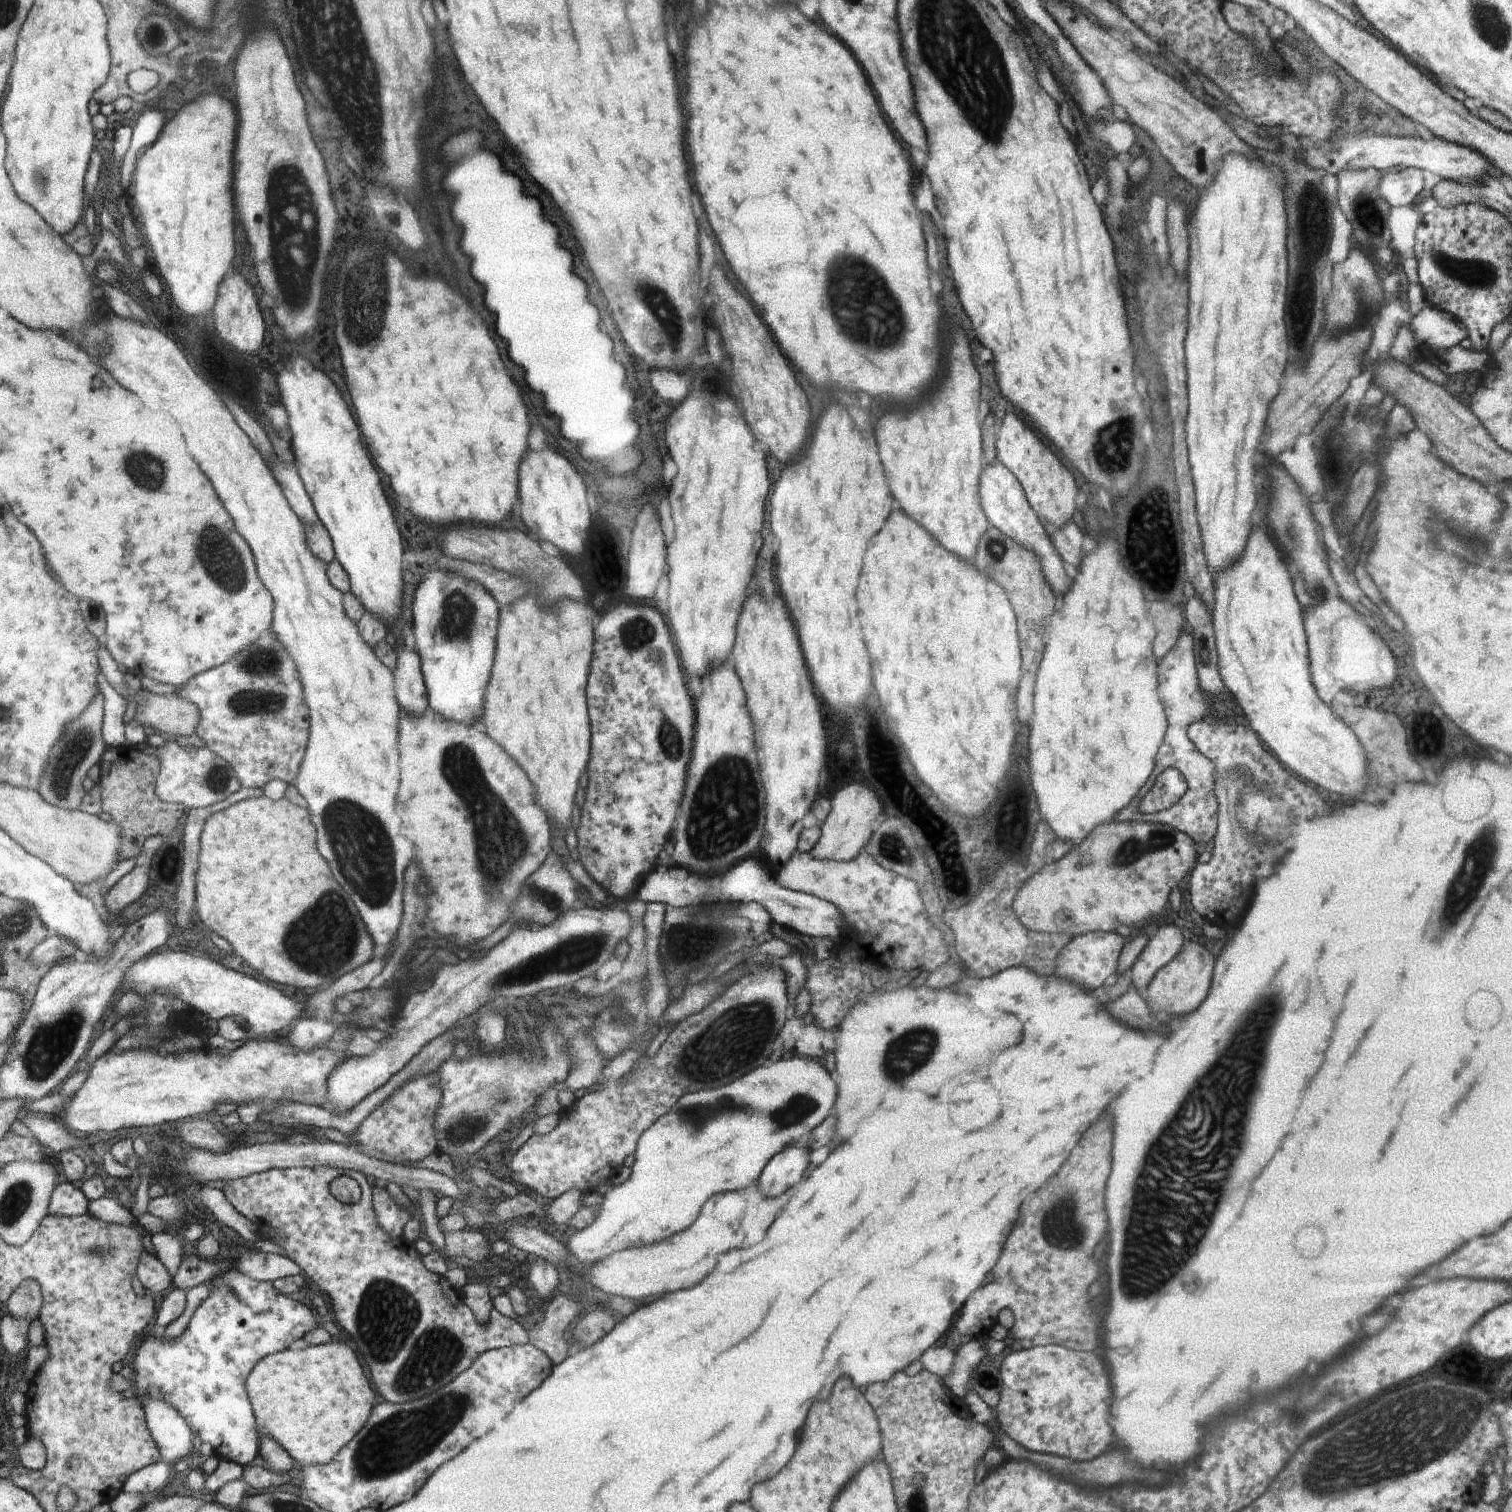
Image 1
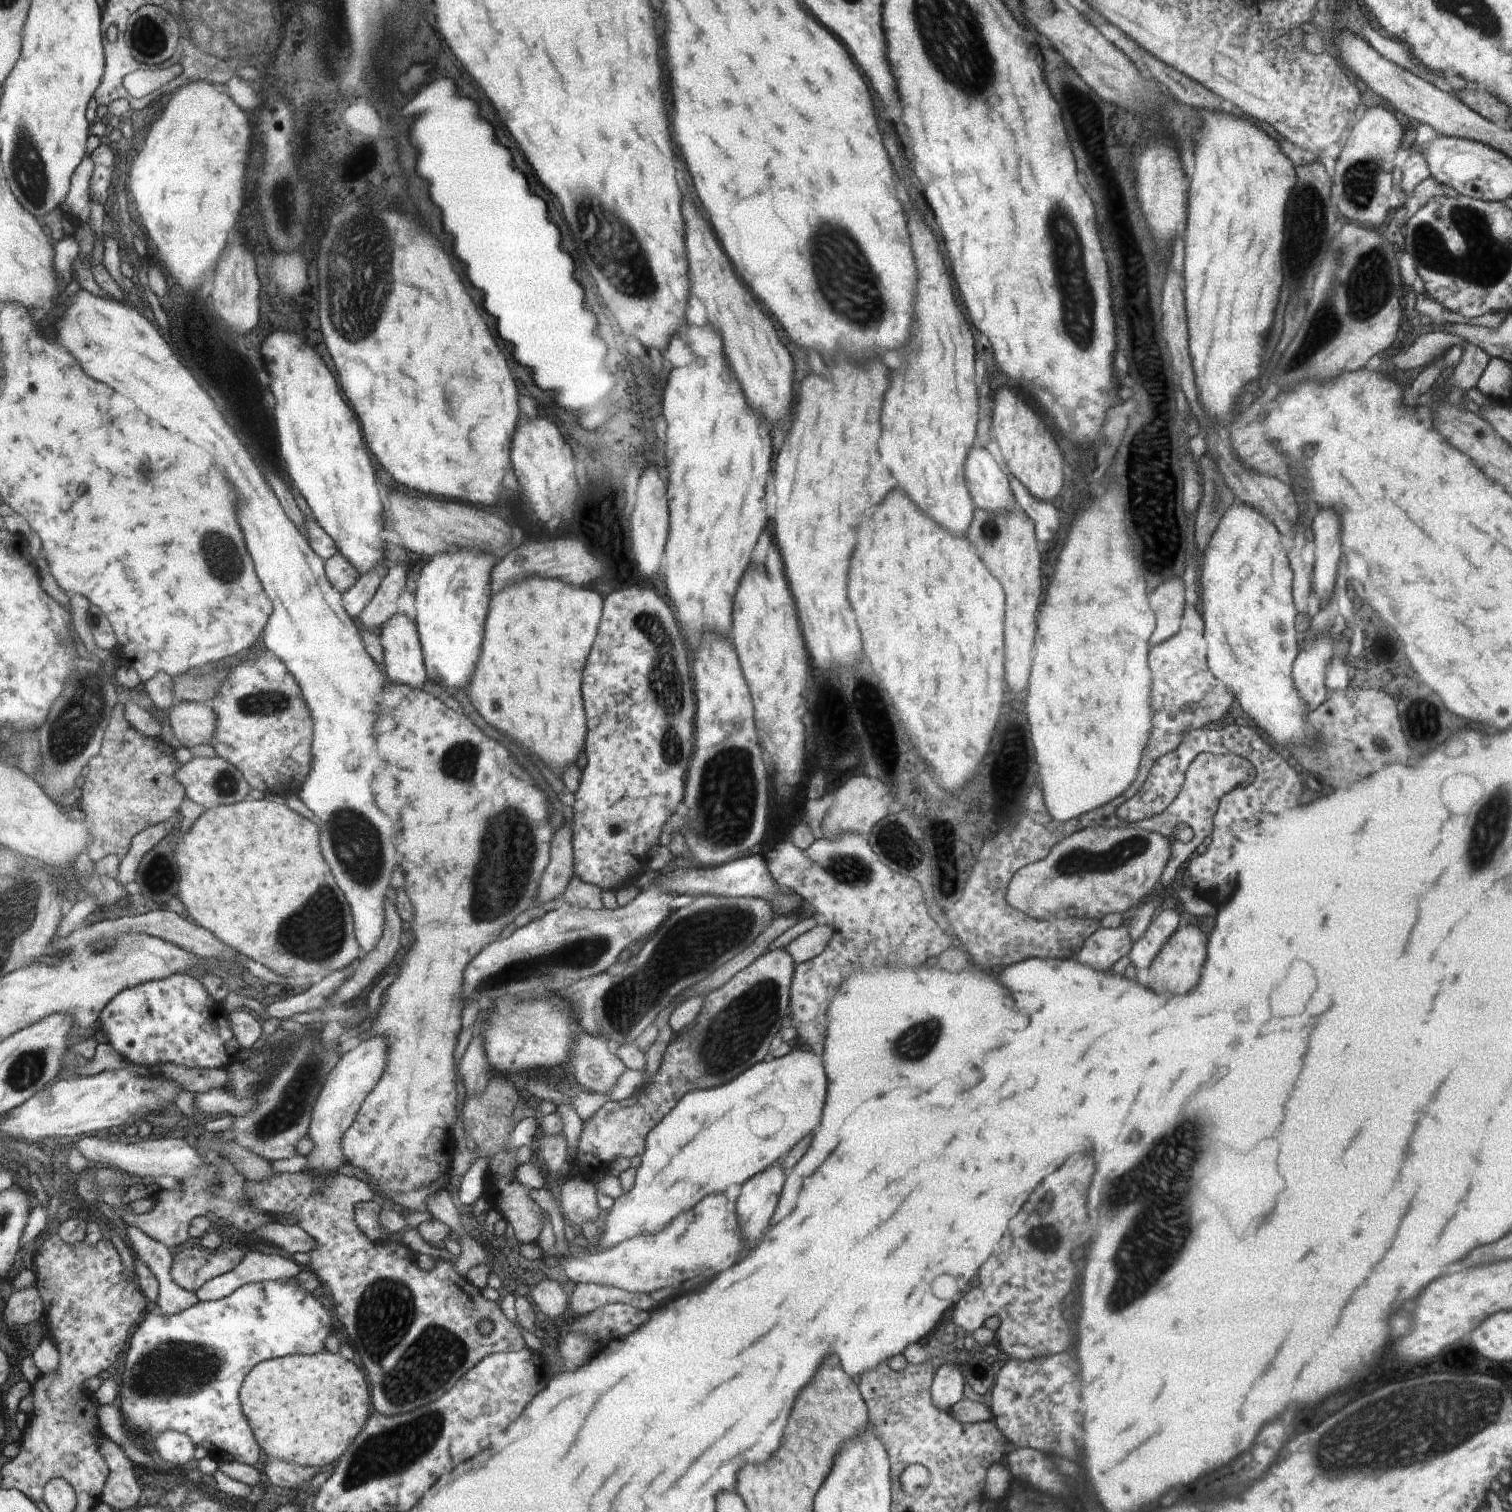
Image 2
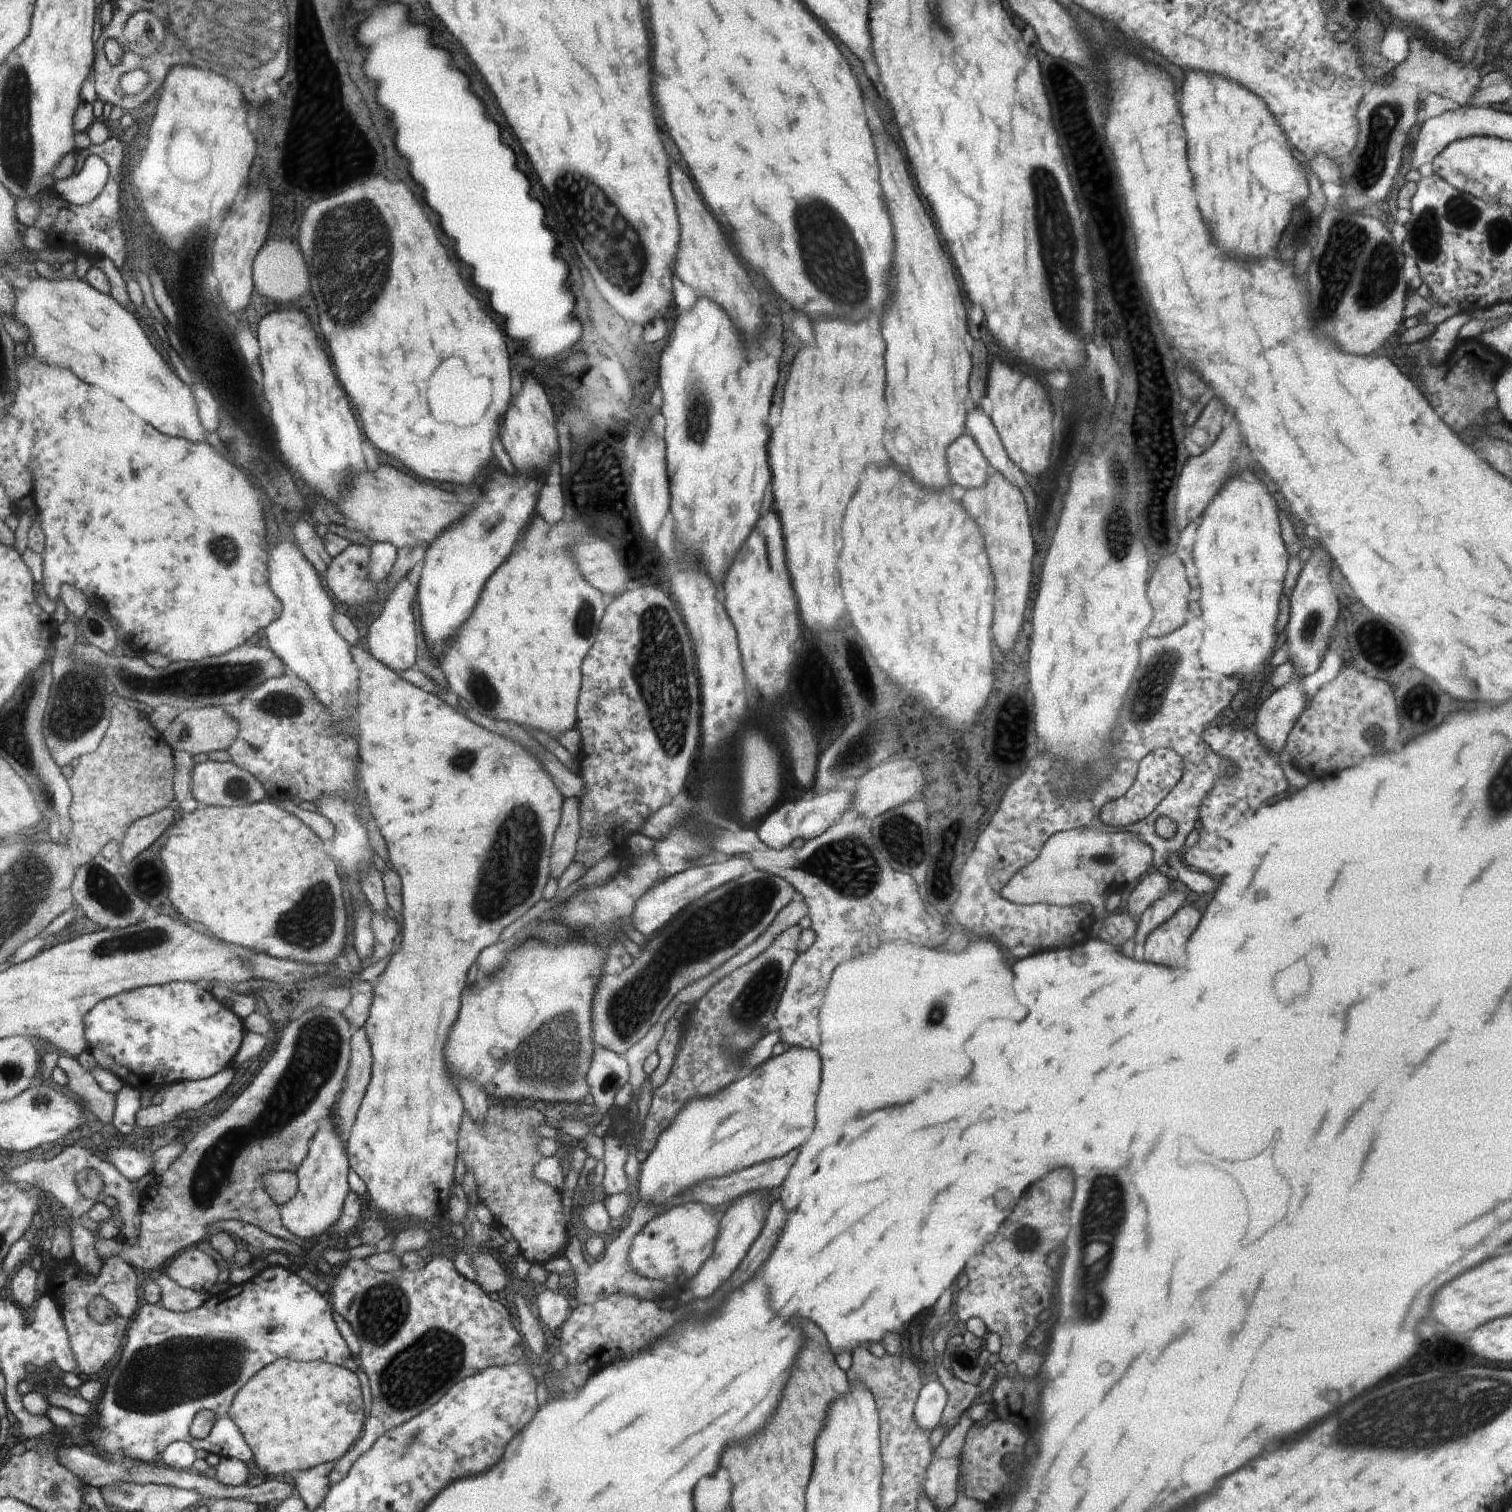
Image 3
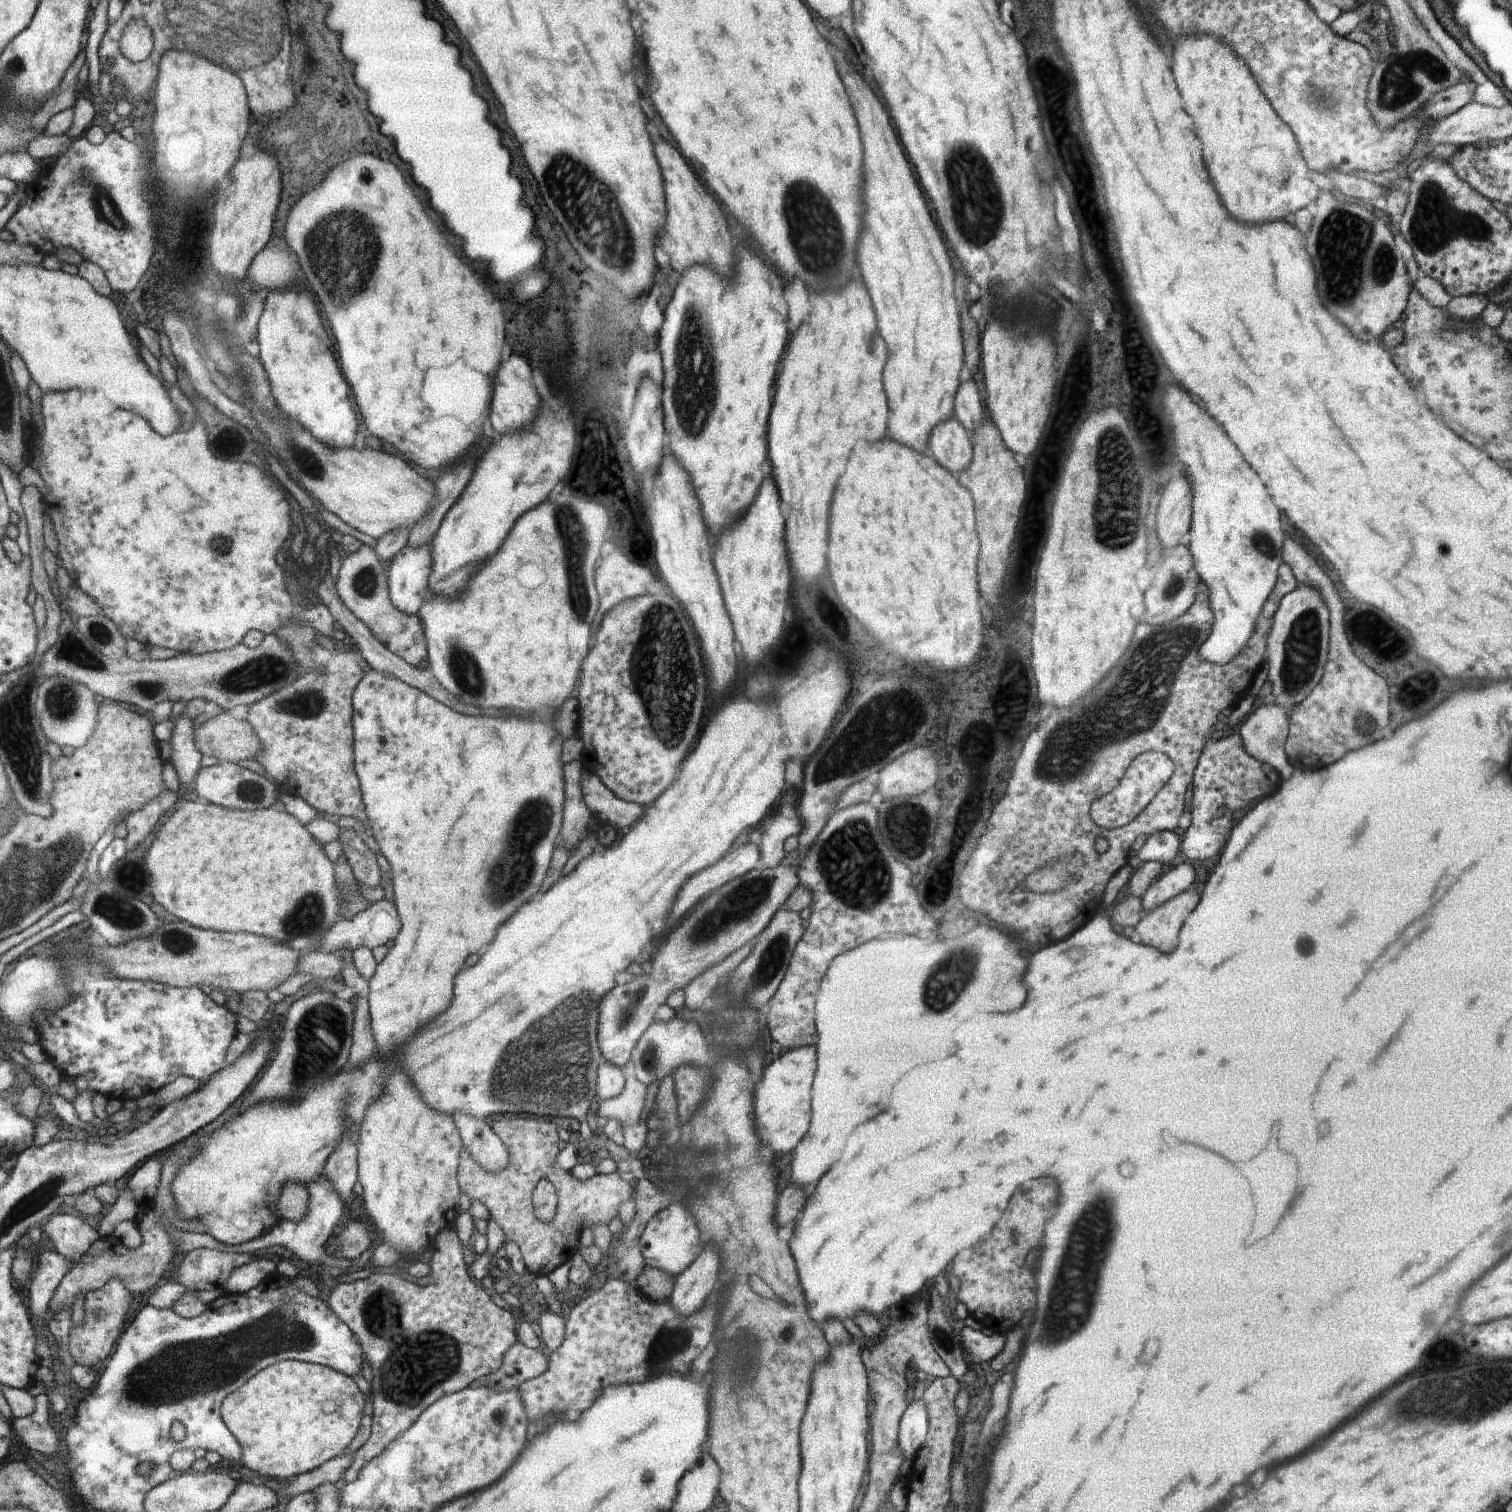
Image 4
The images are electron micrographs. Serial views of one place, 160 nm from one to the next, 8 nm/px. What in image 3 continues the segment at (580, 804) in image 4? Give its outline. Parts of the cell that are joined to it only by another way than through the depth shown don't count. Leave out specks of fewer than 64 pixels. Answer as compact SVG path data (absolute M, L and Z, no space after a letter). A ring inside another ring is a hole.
M566 798L561 827L557 830L557 838L554 838L553 857L550 858L550 872L557 880L568 868L568 864L574 860L574 854L577 854L576 842L581 834L580 821L581 810L578 808L578 799Z

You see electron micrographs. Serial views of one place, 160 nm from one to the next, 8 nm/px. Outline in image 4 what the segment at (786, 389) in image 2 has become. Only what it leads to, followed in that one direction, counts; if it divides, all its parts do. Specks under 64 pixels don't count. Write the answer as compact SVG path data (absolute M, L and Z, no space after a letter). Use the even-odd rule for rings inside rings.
M660 140L654 142L654 146L658 146L658 162L662 162L662 178L666 178L666 222L658 236L660 246L670 258L670 269L682 274L694 265L706 265L712 268L718 266L722 274L730 274L734 268L732 238L718 202L696 180L690 166L672 144Z

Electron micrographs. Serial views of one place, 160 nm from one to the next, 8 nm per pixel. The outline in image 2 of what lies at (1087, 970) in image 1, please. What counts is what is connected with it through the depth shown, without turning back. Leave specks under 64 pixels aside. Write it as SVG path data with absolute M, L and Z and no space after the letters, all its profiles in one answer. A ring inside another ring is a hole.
M1120 925L1115 929L1099 927L1083 942L1074 960L1094 970L1108 971L1122 956L1128 956L1133 943L1126 926Z

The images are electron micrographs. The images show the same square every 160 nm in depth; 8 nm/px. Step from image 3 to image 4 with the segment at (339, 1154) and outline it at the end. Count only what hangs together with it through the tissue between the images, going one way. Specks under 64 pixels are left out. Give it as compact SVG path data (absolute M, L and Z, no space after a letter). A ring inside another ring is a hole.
M320 1178L318 1181L308 1183L307 1188L309 1190L309 1210L304 1217L301 1217L300 1221L280 1221L280 1226L274 1228L270 1233L266 1233L266 1238L258 1237L258 1244L280 1244L284 1248L288 1248L290 1252L294 1252L297 1257L297 1262L281 1261L277 1264L276 1269L278 1274L289 1278L295 1279L301 1274L302 1268L311 1266L312 1264L321 1264L330 1271L342 1272L344 1270L351 1270L351 1259L348 1257L335 1257L329 1255L324 1248L326 1248L326 1242L328 1238L332 1236L332 1230L338 1222L338 1218L342 1216L342 1200L333 1191L331 1182L324 1178Z

